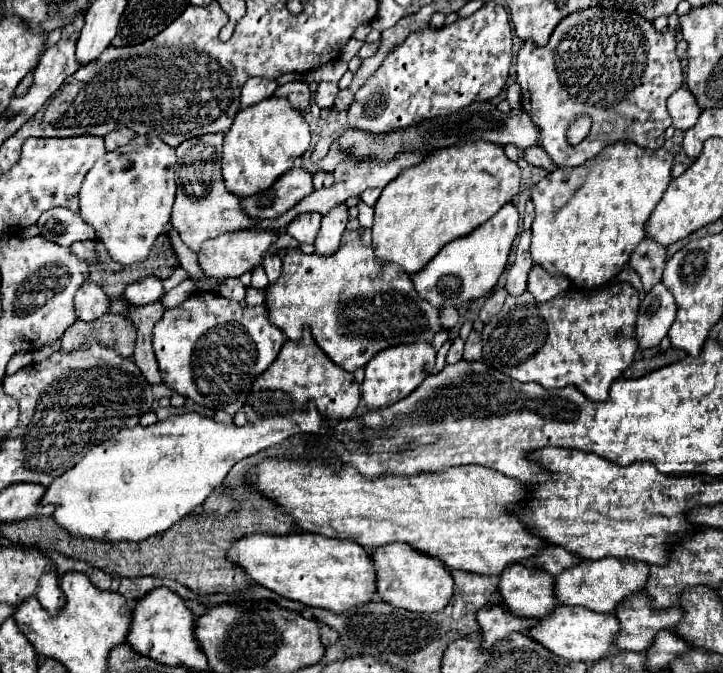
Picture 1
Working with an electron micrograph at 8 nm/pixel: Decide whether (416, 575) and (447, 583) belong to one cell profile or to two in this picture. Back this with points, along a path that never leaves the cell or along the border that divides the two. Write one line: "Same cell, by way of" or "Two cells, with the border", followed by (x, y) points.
Same cell, by way of (434, 583)

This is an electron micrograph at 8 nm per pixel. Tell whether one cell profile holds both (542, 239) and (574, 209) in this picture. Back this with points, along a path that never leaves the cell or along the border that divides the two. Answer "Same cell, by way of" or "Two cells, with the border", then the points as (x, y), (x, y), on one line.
Same cell, by way of (544, 235)

